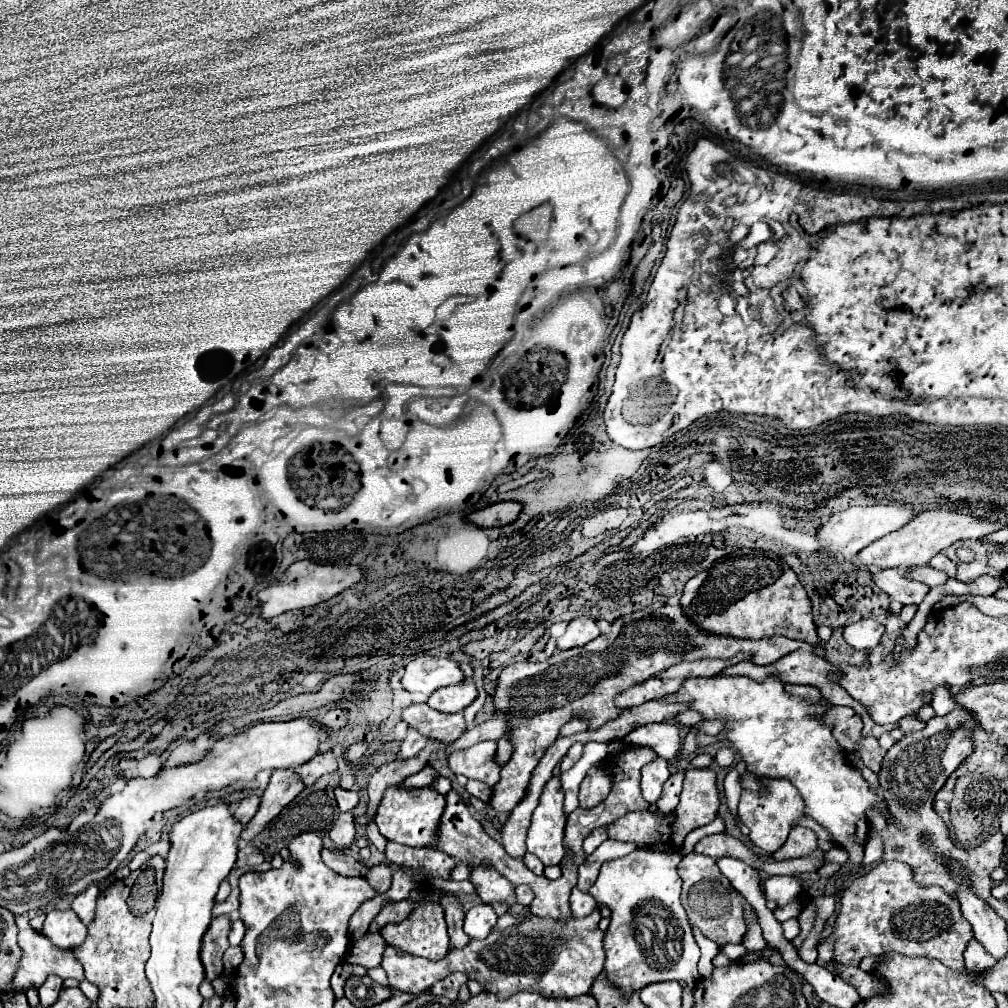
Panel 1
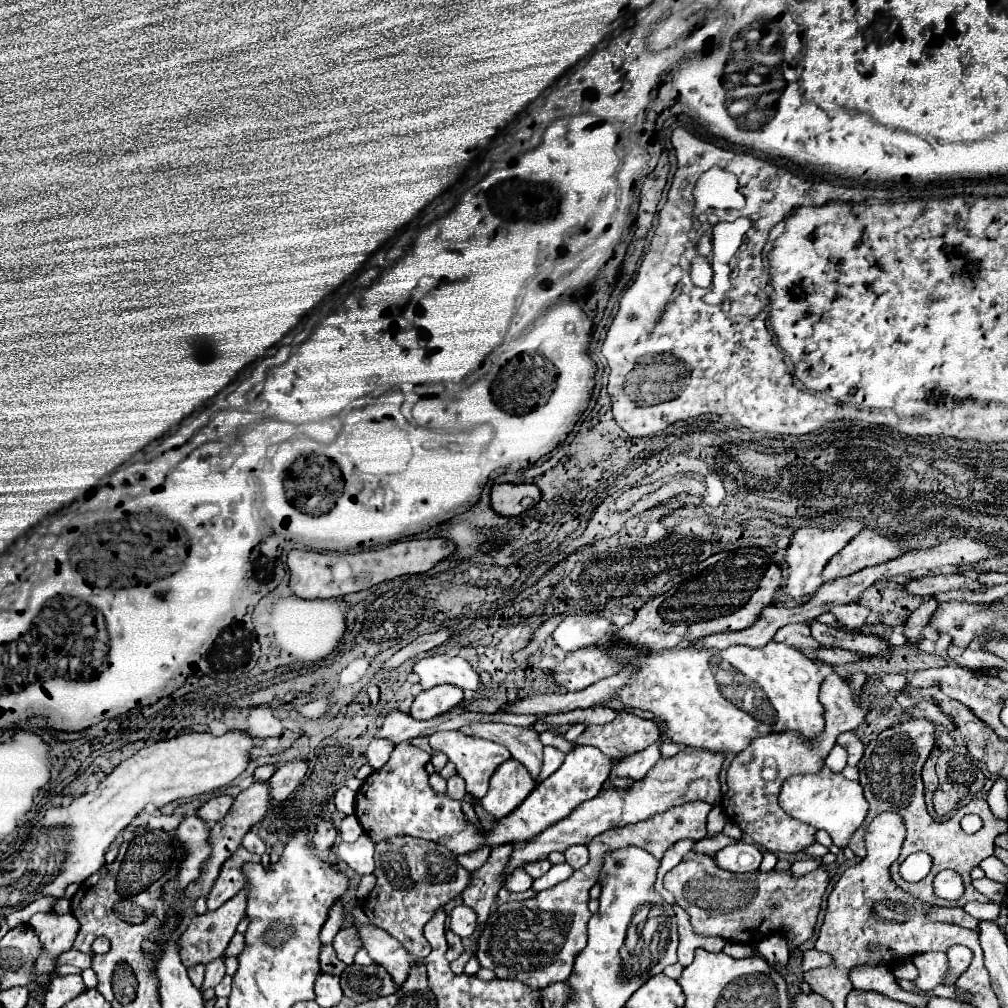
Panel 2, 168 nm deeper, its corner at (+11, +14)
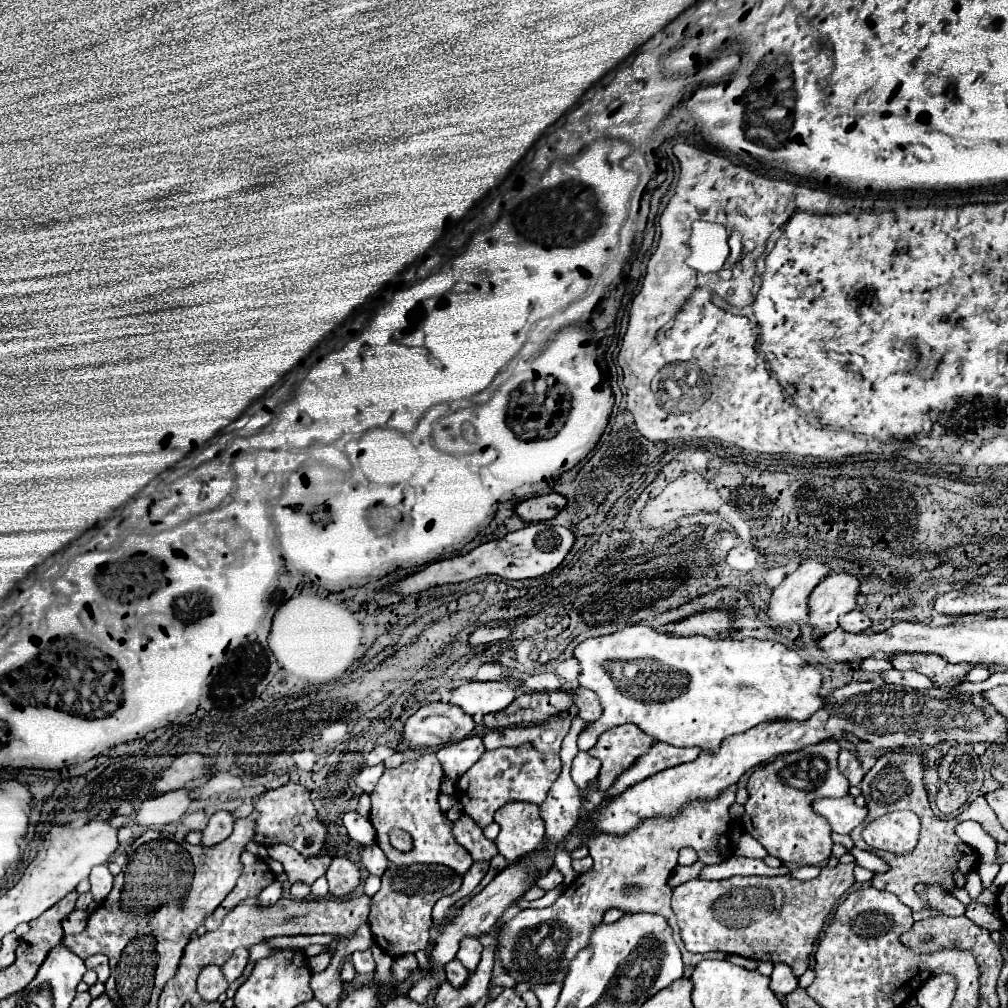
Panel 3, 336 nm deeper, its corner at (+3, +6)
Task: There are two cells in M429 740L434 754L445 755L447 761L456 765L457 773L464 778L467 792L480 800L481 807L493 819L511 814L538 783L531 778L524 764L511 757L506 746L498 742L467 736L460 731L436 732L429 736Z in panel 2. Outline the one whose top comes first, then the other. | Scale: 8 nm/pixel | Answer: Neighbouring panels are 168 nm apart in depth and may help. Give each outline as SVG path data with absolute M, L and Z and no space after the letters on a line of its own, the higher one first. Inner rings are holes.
M460 731L436 732L429 736L429 740L434 754L445 755L447 761L452 761L456 765L457 773L464 778L467 792L479 800L487 794L489 780L494 770L511 757L510 751L503 744L487 738L467 736Z
M510 757L494 770L488 792L479 804L493 819L504 818L528 797L537 783L524 764Z

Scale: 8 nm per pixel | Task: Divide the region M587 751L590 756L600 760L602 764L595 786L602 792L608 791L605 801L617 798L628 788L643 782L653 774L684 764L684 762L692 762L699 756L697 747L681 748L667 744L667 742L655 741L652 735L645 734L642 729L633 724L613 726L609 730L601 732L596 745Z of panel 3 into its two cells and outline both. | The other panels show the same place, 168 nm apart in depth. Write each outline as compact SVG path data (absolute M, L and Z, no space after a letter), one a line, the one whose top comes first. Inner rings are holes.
M633 724L613 726L598 736L596 745L588 751L590 756L600 760L602 768L595 786L604 792L614 783L615 778L628 770L640 755L648 751L655 738L645 734Z
M654 741L648 751L640 755L640 758L637 758L628 770L615 778L614 783L607 790L608 796L605 801L617 798L628 788L643 782L653 774L684 764L684 762L692 762L697 756L699 756L697 747L681 748L667 744L667 742Z

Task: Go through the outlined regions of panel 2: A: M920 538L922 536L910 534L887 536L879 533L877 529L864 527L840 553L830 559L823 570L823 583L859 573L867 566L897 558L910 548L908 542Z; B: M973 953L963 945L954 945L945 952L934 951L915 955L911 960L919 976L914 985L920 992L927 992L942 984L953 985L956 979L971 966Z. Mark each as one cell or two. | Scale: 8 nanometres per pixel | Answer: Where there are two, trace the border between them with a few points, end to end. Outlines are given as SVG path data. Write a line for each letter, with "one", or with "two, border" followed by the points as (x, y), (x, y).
A: one
B: two, border (947, 953), (948, 969), (943, 983)

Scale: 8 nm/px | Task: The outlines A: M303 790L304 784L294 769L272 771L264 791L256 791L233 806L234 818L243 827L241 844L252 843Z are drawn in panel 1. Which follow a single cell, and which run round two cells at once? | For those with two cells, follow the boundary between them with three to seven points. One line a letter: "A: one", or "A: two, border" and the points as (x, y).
A: two, border (260, 794), (256, 812), (243, 827)

